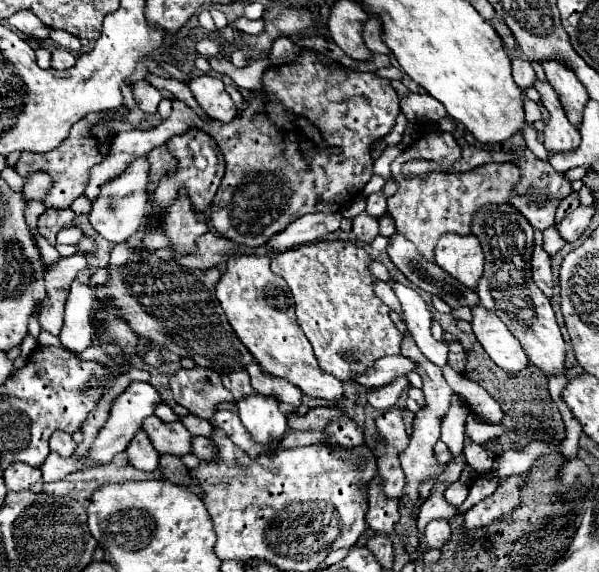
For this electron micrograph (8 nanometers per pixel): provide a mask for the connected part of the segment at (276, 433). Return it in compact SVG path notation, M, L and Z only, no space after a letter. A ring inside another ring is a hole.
M253 393L237 401L241 423L257 443L271 443L287 433L287 413L279 409L275 395Z

